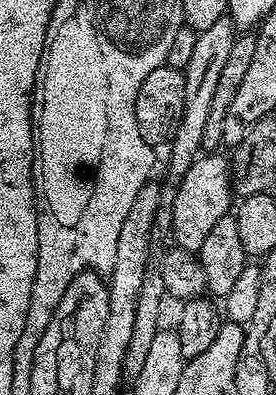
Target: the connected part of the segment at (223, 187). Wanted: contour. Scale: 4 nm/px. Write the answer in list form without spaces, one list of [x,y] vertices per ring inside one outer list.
[[[200,155],[185,171],[181,179],[180,189],[177,191],[176,202],[172,207],[172,225],[170,236],[174,244],[180,249],[198,254],[201,243],[209,236],[213,223],[217,219],[228,216],[233,209],[233,190],[231,188],[231,169],[226,156]]]

